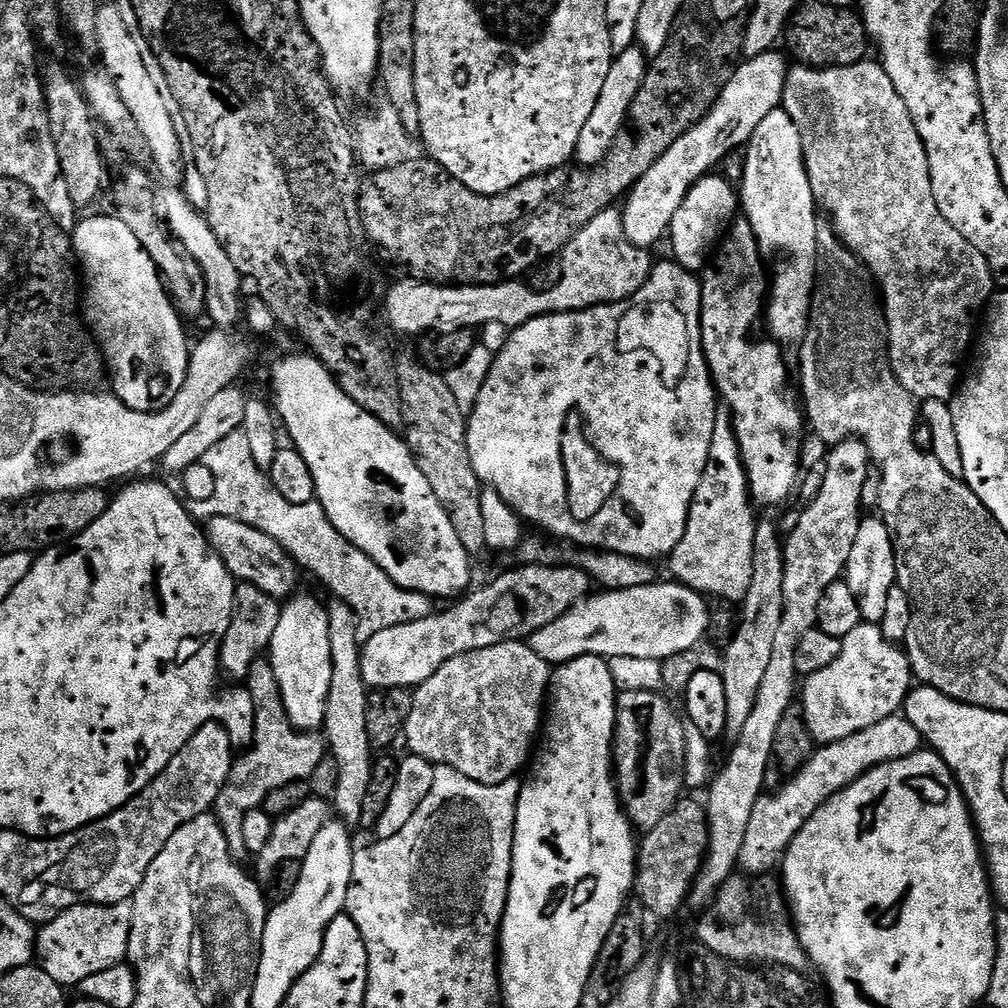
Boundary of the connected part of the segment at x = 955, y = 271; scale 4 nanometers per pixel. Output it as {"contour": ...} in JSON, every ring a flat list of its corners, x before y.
{"contour":[[866,58,861,64,854,66,842,66,841,68,813,68,811,66,800,66,794,72,794,88,796,84,796,108,794,115,796,125,802,134,802,146,804,147,804,161,806,170,810,178,810,186,814,190,817,201,822,205,823,211,828,211,836,234,841,241,867,267,875,276,881,289,884,301,885,314,887,316,887,326,889,328,889,350,888,356,891,358,891,366,895,376,902,380,903,386,911,395,919,401,938,400,950,402,957,391,957,384,961,379,960,364,967,352,974,330,980,316,979,309,989,303,996,290,995,272,989,266,988,259,977,247,962,234,951,226,938,208,934,199,934,190,930,182,930,162,926,154,926,146,916,129,914,118,910,118,910,110,906,110,906,102,902,102,902,94,894,90,894,85,890,80,890,75,886,70,882,70,879,62,872,58]]}

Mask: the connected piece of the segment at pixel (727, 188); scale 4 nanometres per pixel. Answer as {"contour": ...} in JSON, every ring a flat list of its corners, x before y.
{"contour":[[709,174,703,176,686,194,678,214,670,229,672,252,675,263,690,273,696,274,709,263,710,253,719,245,730,225,738,216,738,192,731,184,724,181,723,175]]}

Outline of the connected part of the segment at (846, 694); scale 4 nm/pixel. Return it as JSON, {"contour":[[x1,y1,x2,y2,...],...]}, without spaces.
{"contour":[[860,623,852,632,841,639,838,658,828,667,812,672,802,684,802,705,806,714,812,737,820,744,841,741,851,734,860,733,869,726,874,726,883,718,897,715,904,705,904,700,914,684,912,664,907,651,885,638,881,625]]}

